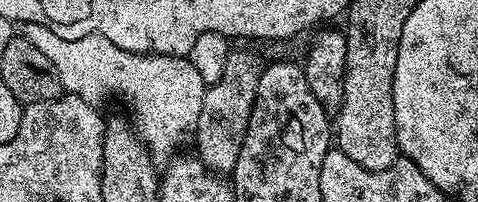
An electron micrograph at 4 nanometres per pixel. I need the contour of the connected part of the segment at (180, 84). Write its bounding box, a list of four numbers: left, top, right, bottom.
[23,23,207,164]

